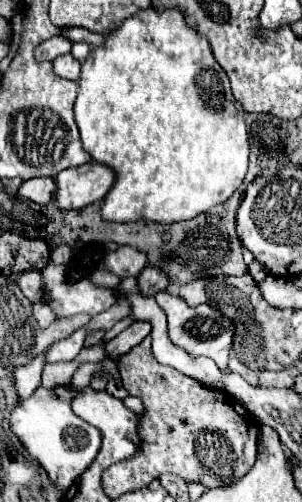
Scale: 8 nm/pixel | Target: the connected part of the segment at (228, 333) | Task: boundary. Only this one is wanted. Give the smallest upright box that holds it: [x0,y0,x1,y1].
[155,292,233,372]

